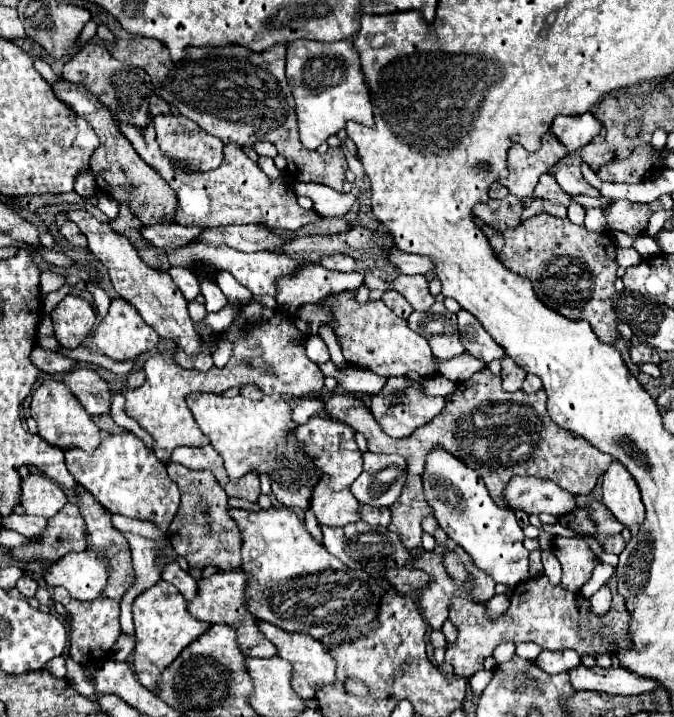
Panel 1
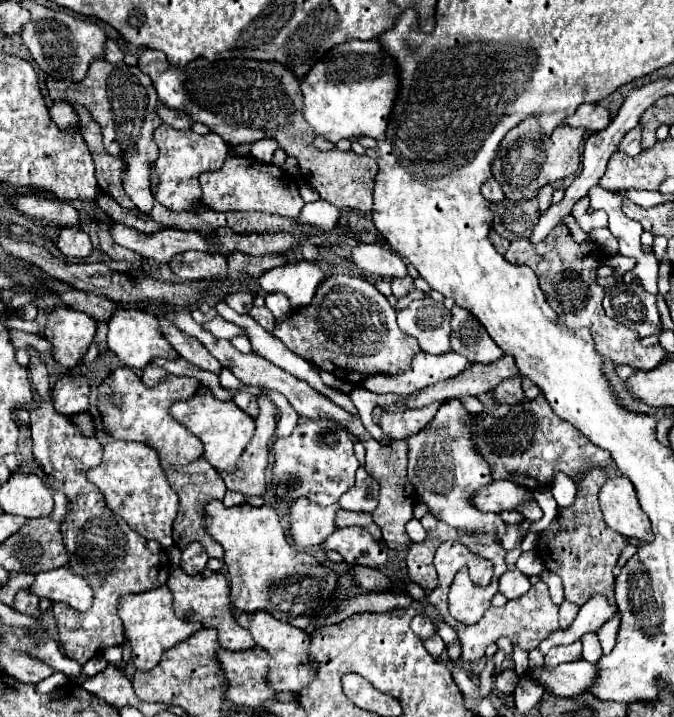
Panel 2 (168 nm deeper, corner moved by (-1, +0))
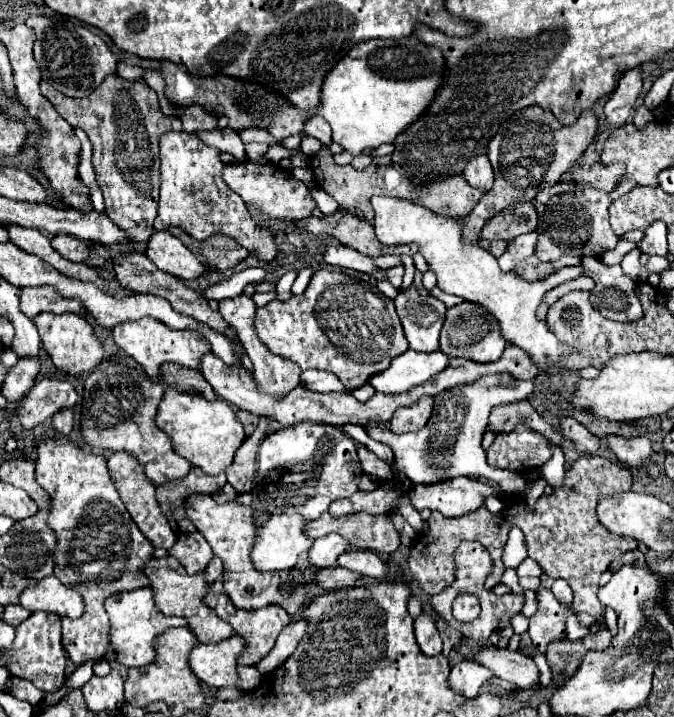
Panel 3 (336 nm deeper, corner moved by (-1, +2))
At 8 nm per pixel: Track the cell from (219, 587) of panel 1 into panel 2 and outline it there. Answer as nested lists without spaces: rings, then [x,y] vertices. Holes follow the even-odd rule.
[[[180,567],[172,569],[166,581],[168,589],[172,591],[174,597],[174,613],[180,619],[186,621],[198,621],[208,629],[216,629],[218,631],[218,643],[224,649],[230,651],[244,651],[248,647],[254,647],[256,643],[252,641],[252,635],[240,627],[232,615],[232,603],[230,603],[230,593],[228,593],[228,577],[222,573],[214,573],[210,569],[200,571],[198,575],[186,575]]]

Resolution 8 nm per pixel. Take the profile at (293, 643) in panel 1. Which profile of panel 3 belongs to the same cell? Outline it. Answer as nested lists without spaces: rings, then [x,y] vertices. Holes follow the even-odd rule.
[[[212,591],[206,595],[206,603],[214,611],[218,611],[220,619],[224,619],[226,623],[230,623],[234,627],[234,631],[246,639],[246,649],[238,657],[240,665],[256,665],[260,659],[264,659],[264,655],[268,655],[270,649],[274,647],[274,641],[280,635],[280,631],[286,625],[290,625],[290,615],[282,607],[276,607],[276,605],[268,605],[268,607],[262,607],[262,609],[256,609],[256,611],[244,611],[244,609],[236,609],[230,603],[230,599],[228,599],[226,593],[218,595],[218,593],[212,593]]]

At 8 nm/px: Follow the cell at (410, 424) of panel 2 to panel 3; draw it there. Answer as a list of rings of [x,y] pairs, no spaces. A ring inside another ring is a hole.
[[[424,397],[418,403],[414,403],[412,407],[402,407],[396,411],[396,415],[390,421],[390,431],[394,433],[406,433],[406,431],[420,431],[430,413],[432,413],[432,405],[434,399],[432,397]]]

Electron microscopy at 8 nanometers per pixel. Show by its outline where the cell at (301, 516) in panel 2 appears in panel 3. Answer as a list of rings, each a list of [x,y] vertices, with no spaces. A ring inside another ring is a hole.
[[[272,515],[258,533],[258,543],[254,545],[252,551],[252,561],[256,569],[260,571],[274,571],[274,569],[288,569],[296,565],[296,559],[300,553],[306,553],[314,539],[308,539],[304,535],[304,527],[308,525],[310,519],[302,519],[302,515]]]

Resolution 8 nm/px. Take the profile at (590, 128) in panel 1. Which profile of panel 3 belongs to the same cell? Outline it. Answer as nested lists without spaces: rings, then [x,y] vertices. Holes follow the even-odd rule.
[[[640,69],[626,71],[624,77],[618,81],[618,89],[612,93],[612,97],[604,105],[604,115],[610,125],[624,125],[626,123],[640,89],[642,89]]]

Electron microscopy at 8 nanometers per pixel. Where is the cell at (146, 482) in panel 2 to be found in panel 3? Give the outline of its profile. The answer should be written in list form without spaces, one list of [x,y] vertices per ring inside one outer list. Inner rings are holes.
[[[116,451],[108,457],[108,471],[110,471],[110,479],[116,485],[116,491],[120,493],[122,503],[126,505],[130,517],[134,519],[134,523],[138,525],[138,529],[146,535],[146,539],[160,549],[172,549],[176,543],[176,535],[168,525],[168,519],[164,517],[158,501],[156,501],[156,487],[154,483],[144,475],[144,467],[140,467],[138,459],[132,459],[132,455],[128,455],[126,451]]]

